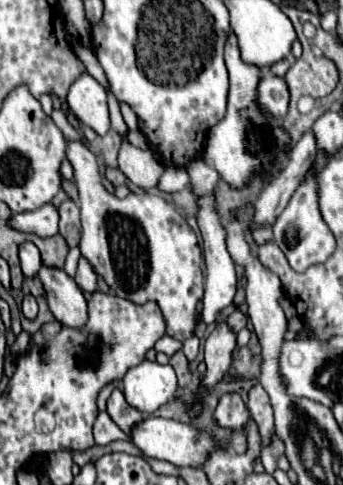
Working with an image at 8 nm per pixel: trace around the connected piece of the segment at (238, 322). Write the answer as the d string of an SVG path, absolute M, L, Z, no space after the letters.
M234 311L230 317L228 317L228 321L226 321L226 325L230 327L230 331L234 331L234 333L238 333L240 329L244 329L246 327L246 315L244 313L240 313L240 311Z

